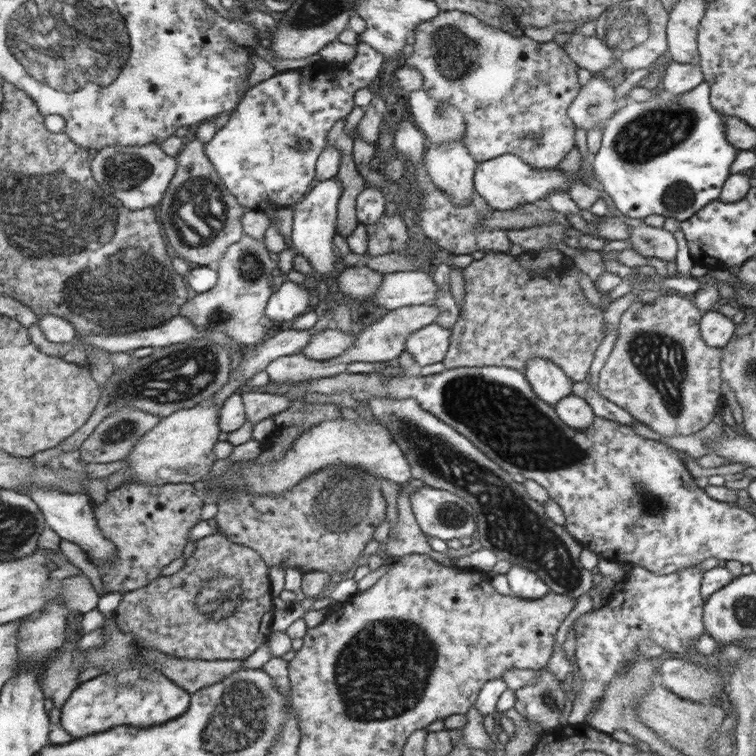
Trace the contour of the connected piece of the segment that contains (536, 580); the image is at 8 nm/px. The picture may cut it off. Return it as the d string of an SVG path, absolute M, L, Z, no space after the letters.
M518 565L509 566L506 574L507 583L512 597L520 597L525 600L536 600L546 596L549 592L548 586L541 581L537 574L530 572Z

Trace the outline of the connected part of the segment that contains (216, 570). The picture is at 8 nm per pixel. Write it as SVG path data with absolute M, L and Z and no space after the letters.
M215 532L205 538L201 538L196 542L193 554L185 560L184 567L171 576L161 576L153 581L147 587L137 589L135 591L127 591L123 602L117 607L113 618L117 622L117 626L121 632L134 636L136 643L147 647L148 649L157 649L167 652L168 654L189 659L199 660L241 660L247 658L263 640L269 636L269 628L273 620L273 610L271 610L271 594L269 594L269 580L265 574L265 564L261 560L259 554L255 554L252 548L246 545L233 544L220 532Z

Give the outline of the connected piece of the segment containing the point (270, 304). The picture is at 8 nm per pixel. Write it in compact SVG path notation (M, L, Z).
M276 271L275 277L279 285L266 302L263 320L277 320L286 324L304 313L305 308L310 308L309 289L302 289L297 283L289 281L283 273Z

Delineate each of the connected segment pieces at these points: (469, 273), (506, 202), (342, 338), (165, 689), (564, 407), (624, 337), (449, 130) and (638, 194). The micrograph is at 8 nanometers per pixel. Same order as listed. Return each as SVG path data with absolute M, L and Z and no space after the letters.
M505 252L486 253L484 257L479 260L474 260L469 263L468 266L461 269L462 279L464 280L464 294L463 294L463 305L457 320L454 325L450 328L451 342L448 346L448 353L442 361L443 366L446 369L452 369L457 367L492 367L502 366L512 369L522 370L527 367L527 363L530 360L536 358L544 358L545 360L551 361L553 364L558 365L562 370L565 371L565 376L571 381L586 381L588 378L588 368L590 367L591 360L593 360L593 352L597 348L601 339L607 334L604 330L604 318L602 310L597 308L591 308L589 302L583 298L581 290L579 290L579 284L575 280L575 276L571 276L567 270L563 270L566 265L555 265L549 266L543 269L523 269L521 265L517 265L516 259L518 256L507 255Z
M505 154L497 156L483 162L476 163L475 174L475 189L477 194L489 204L491 209L497 211L509 211L517 207L518 203L541 203L546 196L554 190L564 190L568 193L570 184L574 182L572 178L576 178L583 182L583 170L579 167L575 176L568 176L563 170L543 170L536 171L530 165L525 164L519 157Z
M330 327L316 332L311 340L301 349L301 353L310 360L325 361L345 352L354 341L354 334L350 331Z
M153 672L146 680L132 684L131 688L115 687L112 680L112 676L103 673L81 683L63 706L59 726L69 734L73 734L75 738L105 732L121 724L151 728L183 716L192 700L187 690L161 672Z
M573 393L564 396L564 398L555 403L553 407L555 408L556 415L560 417L560 421L563 422L563 424L578 431L585 430L595 418L591 412L591 407L587 405L585 399Z
M660 295L652 302L637 301L623 312L616 328L616 335L607 360L598 372L595 390L599 396L613 402L644 424L657 435L677 436L692 434L679 430L701 430L711 422L719 398L720 348L706 345L700 335L702 314L687 298L677 295Z
M422 89L409 94L409 113L413 124L423 131L427 144L461 140L465 130L463 114L449 104L435 102Z
M703 82L678 96L661 91L645 102L627 102L602 128L601 147L595 152L592 172L595 186L609 195L619 214L641 220L659 215L682 223L719 198L738 150L729 145L724 116L711 106L710 89Z

